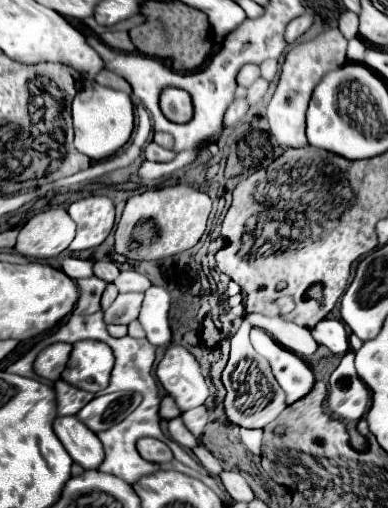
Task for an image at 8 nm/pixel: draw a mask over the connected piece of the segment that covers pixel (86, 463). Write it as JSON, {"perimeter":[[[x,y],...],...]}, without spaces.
{"perimeter":[[[59,416],[53,424],[55,434],[59,436],[65,450],[71,458],[83,468],[99,468],[103,462],[103,444],[93,430],[89,430],[77,416]]]}

